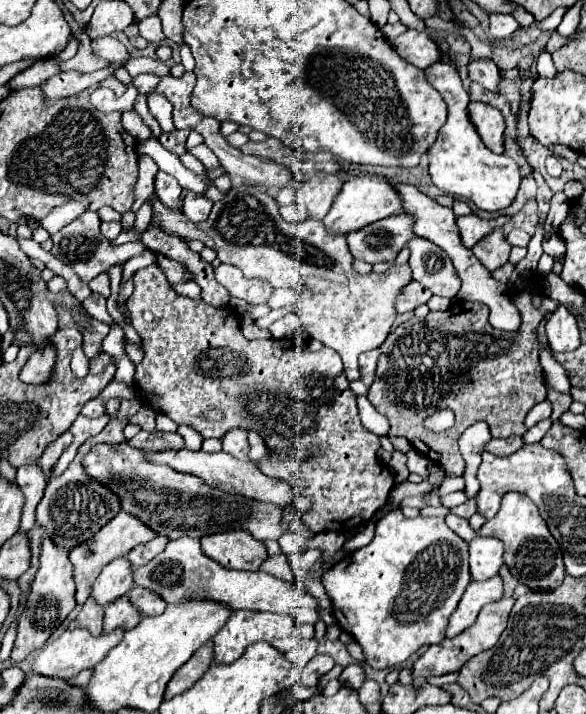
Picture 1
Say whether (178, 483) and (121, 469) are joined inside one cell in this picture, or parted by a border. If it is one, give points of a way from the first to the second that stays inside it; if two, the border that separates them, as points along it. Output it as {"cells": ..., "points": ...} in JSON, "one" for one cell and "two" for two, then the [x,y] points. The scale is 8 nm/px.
{"cells":"one","points":[[149,483]]}

